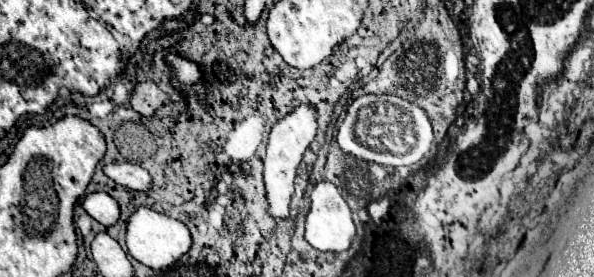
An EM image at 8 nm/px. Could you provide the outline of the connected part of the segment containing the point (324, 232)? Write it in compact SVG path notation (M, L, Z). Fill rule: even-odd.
M328 181L318 183L312 191L312 207L306 215L306 235L304 235L304 239L318 251L340 253L340 251L346 251L350 247L354 235L356 235L356 225L352 221L350 207L346 205L342 195L338 193L336 185L328 183Z

